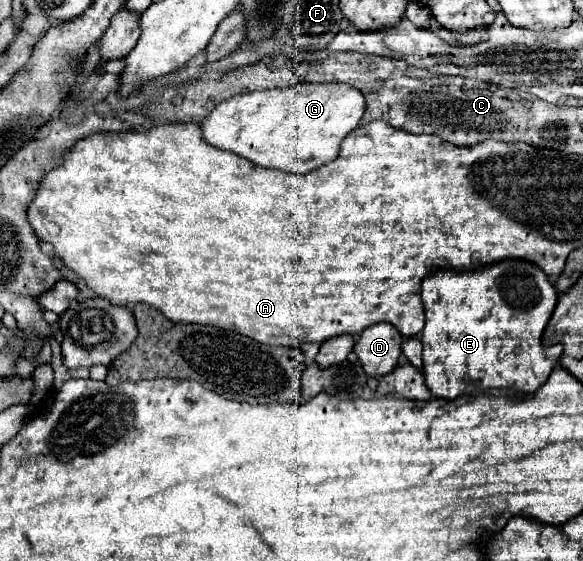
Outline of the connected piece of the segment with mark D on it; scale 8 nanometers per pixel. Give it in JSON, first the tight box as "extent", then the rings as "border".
{"extent":[354,323,404,377],"border":[[[378,323],[364,329],[354,345],[354,353],[358,355],[362,369],[368,377],[384,377],[392,373],[402,355],[404,339],[396,331],[396,327],[388,323]]]}

